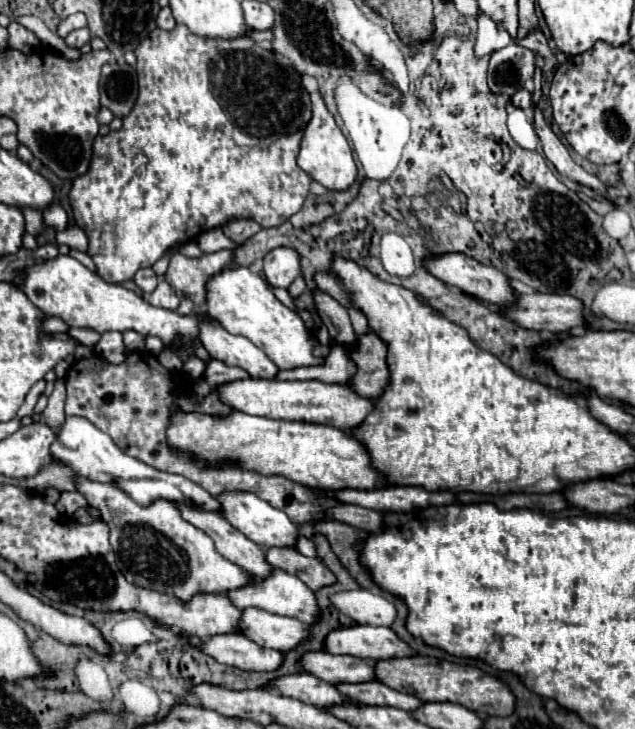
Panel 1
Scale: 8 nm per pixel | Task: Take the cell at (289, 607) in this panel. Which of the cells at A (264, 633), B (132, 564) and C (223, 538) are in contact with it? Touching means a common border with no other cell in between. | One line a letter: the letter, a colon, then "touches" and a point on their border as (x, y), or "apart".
A: touches (276, 614)
B: touches (239, 586)
C: touches (263, 577)

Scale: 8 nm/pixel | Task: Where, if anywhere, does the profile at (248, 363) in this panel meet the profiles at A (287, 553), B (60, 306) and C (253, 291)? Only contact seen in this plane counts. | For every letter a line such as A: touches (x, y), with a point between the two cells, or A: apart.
A: apart
B: touches (197, 324)
C: touches (245, 338)

